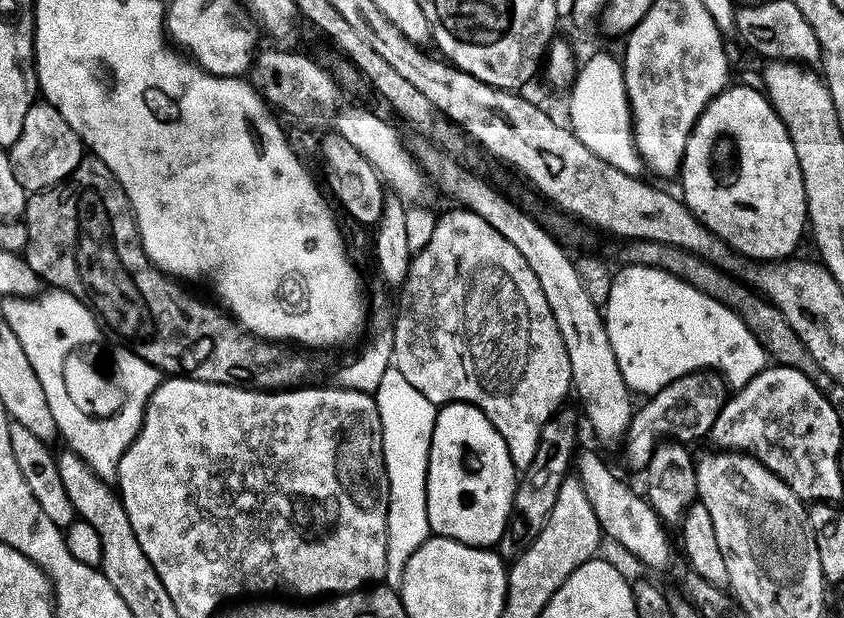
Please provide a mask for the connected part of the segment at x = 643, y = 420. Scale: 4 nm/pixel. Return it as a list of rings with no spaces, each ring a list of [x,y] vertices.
[[[693,374],[670,382],[662,390],[643,401],[644,405],[637,407],[628,424],[628,431],[622,437],[622,444],[628,447],[628,460],[640,470],[647,469],[652,452],[656,449],[658,437],[656,432],[665,432],[665,437],[671,438],[685,446],[692,446],[695,440],[700,440],[711,433],[714,422],[718,418],[720,408],[726,399],[726,384],[719,375]]]

